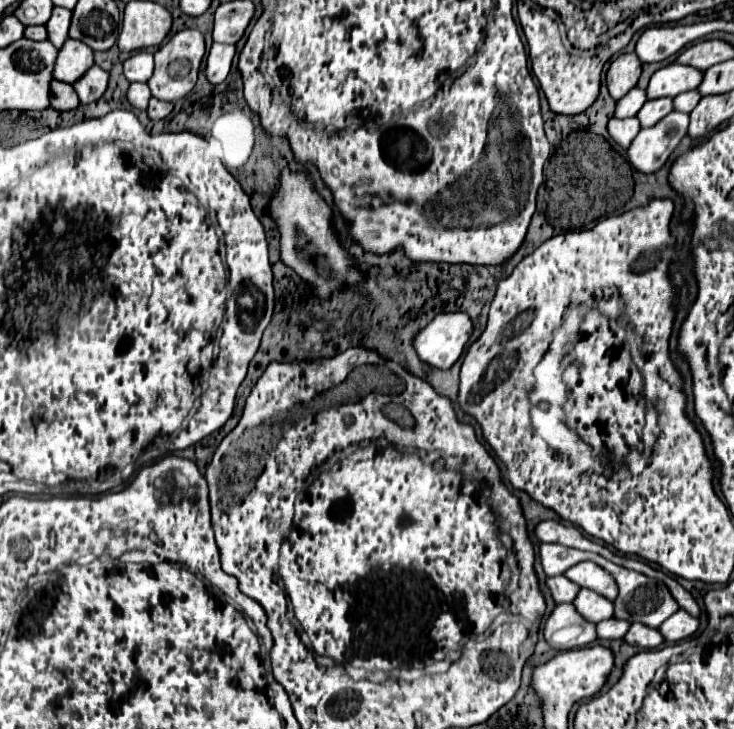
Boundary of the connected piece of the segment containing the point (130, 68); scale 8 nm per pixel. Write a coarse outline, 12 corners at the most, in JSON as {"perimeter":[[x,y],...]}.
{"perimeter":[[138,52],[124,62],[130,82],[146,82],[152,76],[154,58]]}

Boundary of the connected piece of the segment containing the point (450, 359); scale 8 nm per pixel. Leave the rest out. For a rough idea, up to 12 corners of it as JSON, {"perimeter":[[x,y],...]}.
{"perimeter":[[440,312],[412,346],[418,358],[448,370],[472,334],[464,312]]}

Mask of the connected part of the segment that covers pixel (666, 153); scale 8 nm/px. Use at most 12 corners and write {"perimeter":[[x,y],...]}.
{"perimeter":[[688,114],[642,128],[626,150],[644,174],[664,166],[686,136]]}

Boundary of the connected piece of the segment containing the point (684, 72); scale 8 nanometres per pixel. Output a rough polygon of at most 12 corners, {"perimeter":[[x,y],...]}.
{"perimeter":[[668,64],[650,78],[648,100],[694,90],[702,72]]}

